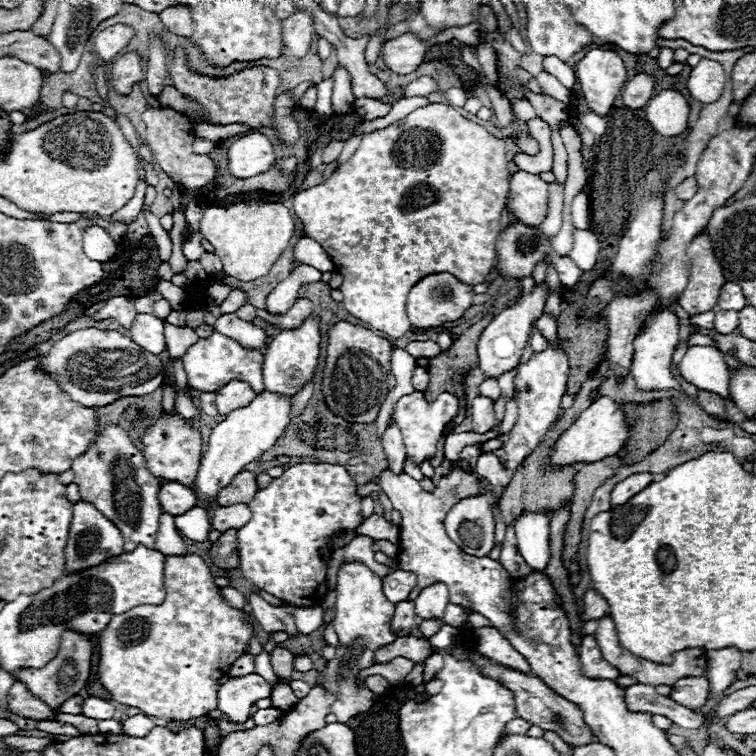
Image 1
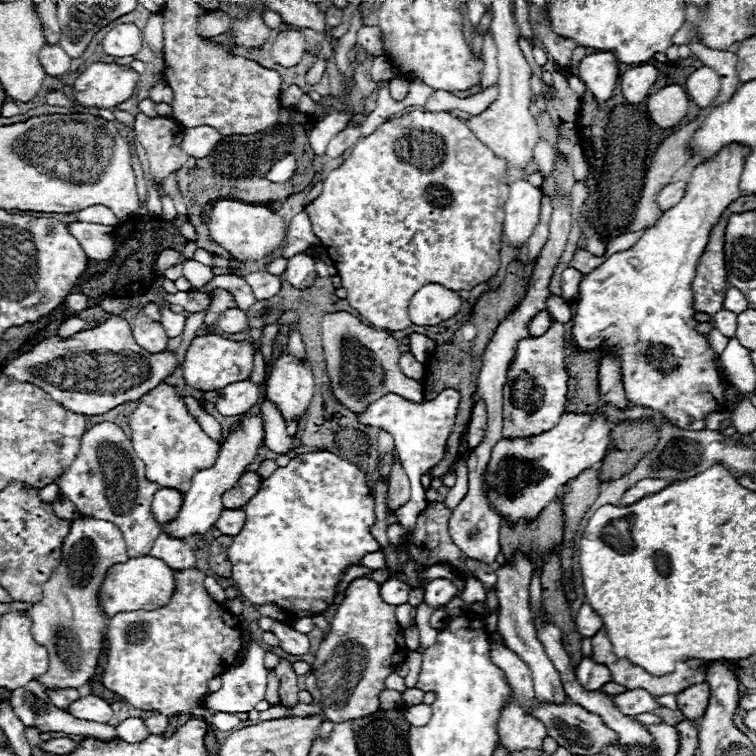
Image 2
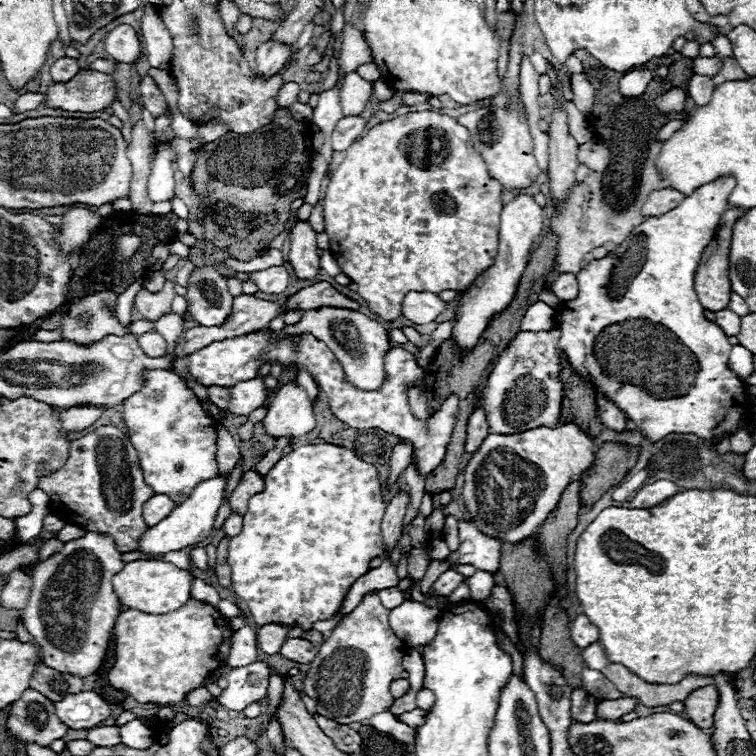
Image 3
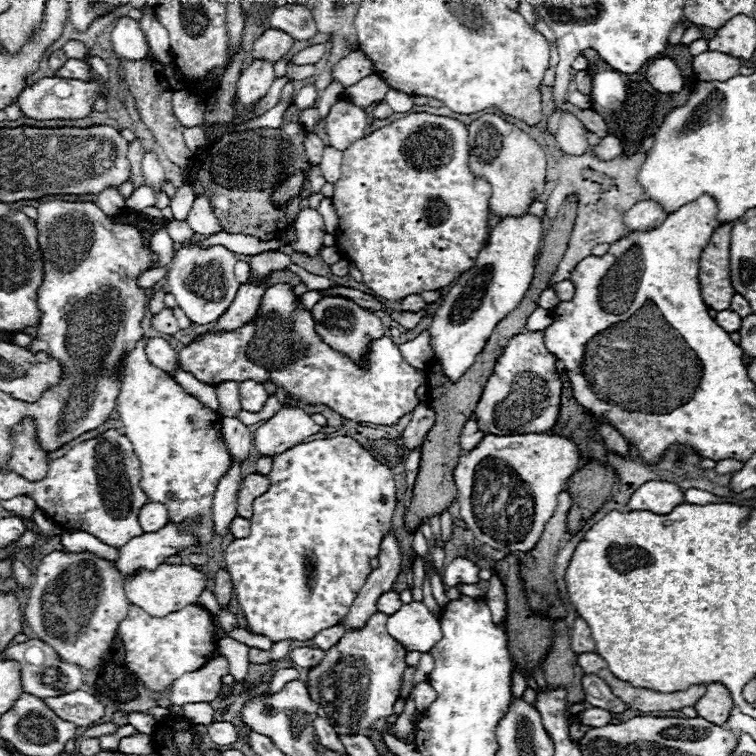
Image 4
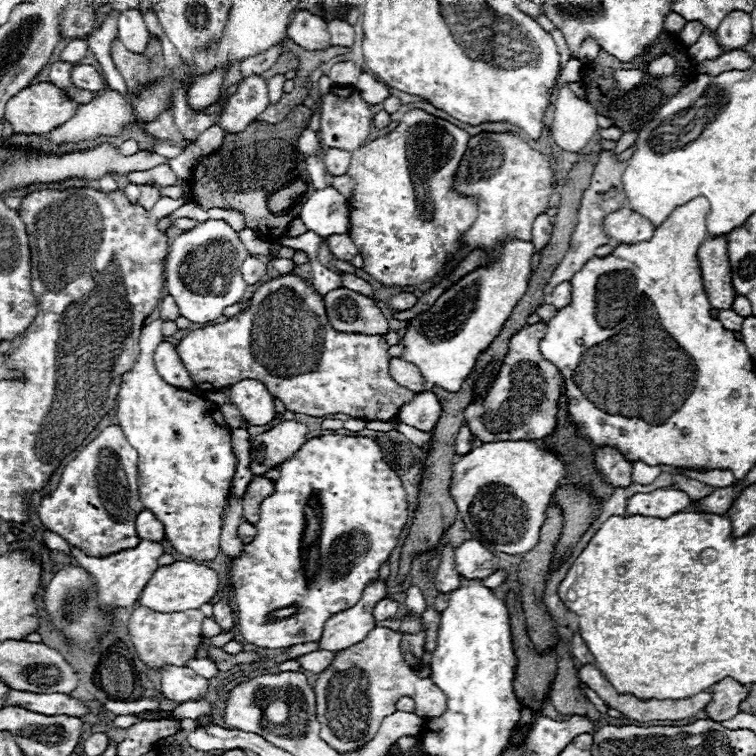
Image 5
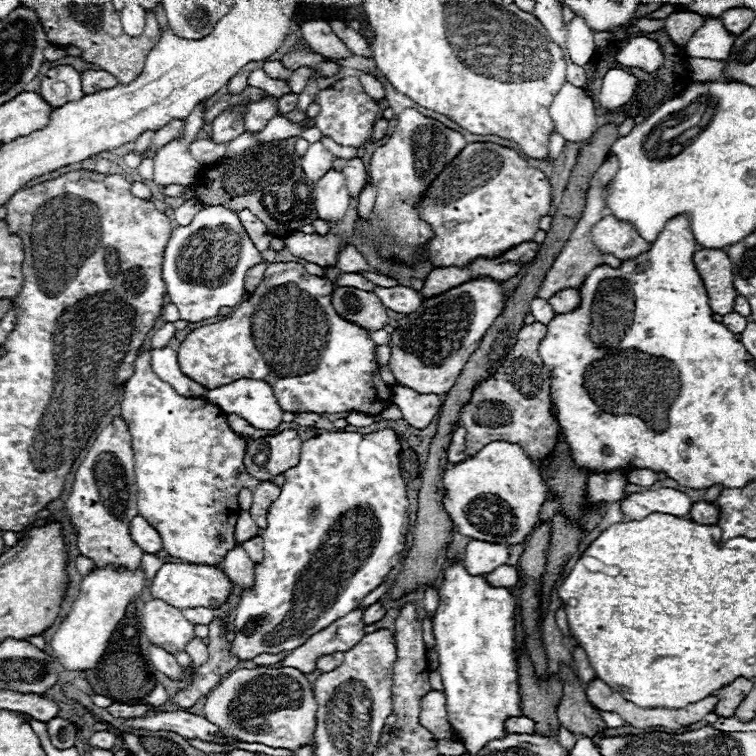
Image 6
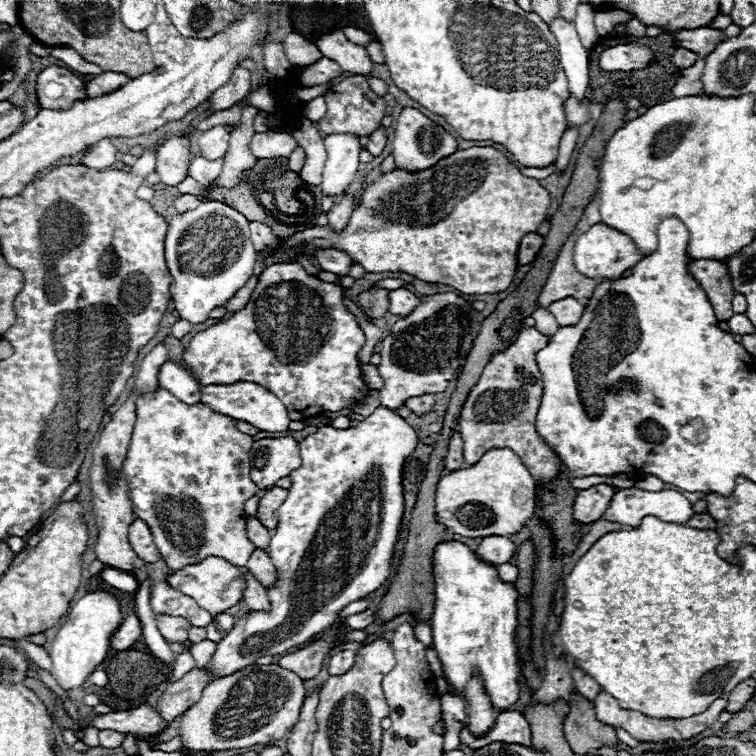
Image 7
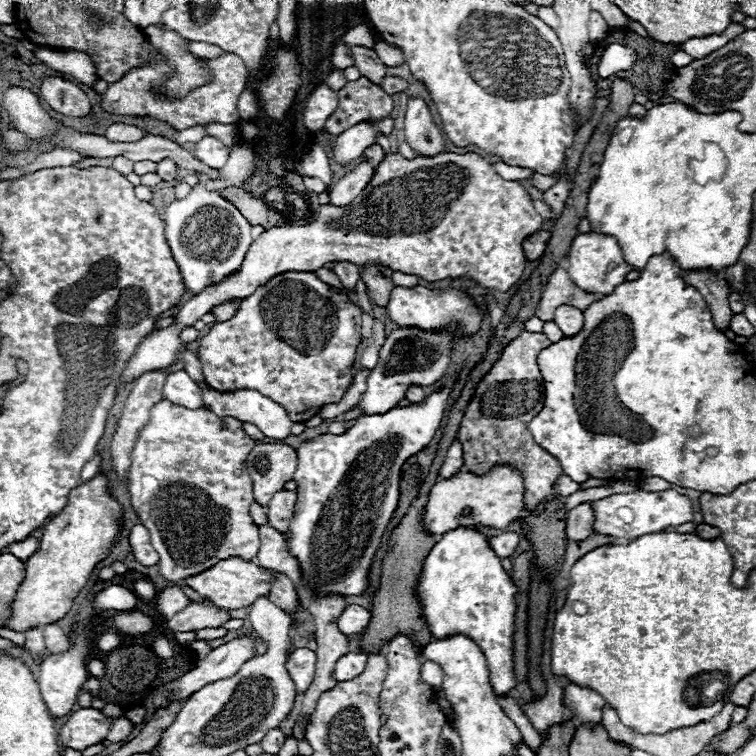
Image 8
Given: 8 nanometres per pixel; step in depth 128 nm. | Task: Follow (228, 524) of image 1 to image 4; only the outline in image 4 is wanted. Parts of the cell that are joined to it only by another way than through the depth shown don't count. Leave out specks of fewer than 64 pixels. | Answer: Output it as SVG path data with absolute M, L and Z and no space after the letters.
M236 516L234 522L230 524L230 532L234 534L234 538L244 538L244 536L248 536L248 532L250 532L250 522L248 522L246 518Z

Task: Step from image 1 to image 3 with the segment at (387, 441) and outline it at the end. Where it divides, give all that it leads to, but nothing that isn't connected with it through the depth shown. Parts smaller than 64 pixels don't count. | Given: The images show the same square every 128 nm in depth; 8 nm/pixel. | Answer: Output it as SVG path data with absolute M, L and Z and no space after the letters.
M398 492L386 504L386 514L384 514L384 520L382 520L382 540L384 540L384 548L388 548L390 552L394 550L394 546L400 540L402 520L404 520L408 504L410 504L410 496L404 494L404 492Z

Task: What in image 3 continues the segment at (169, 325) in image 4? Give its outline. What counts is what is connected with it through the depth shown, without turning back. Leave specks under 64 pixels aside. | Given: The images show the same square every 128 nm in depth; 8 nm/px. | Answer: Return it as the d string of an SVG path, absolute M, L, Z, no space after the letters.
M166 280L162 292L158 296L150 296L150 292L146 288L142 288L136 298L134 298L134 308L138 308L138 312L148 318L148 320L158 320L158 316L162 316L164 312L170 310L170 302L176 296L174 290L174 282Z

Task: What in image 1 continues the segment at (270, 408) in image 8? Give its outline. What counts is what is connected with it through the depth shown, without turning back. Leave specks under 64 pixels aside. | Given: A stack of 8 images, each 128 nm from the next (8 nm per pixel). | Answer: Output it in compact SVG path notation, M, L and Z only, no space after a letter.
M230 380L226 386L222 386L218 392L216 392L216 408L220 414L230 414L232 410L236 408L242 408L246 404L252 402L254 398L254 390L248 382L242 382L242 380Z

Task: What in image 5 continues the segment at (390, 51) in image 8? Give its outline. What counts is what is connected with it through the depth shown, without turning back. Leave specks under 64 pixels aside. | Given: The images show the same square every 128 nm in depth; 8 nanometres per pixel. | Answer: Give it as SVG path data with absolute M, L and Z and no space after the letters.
M331 20L328 22L330 43L333 46L352 46L354 42L354 28L344 20Z

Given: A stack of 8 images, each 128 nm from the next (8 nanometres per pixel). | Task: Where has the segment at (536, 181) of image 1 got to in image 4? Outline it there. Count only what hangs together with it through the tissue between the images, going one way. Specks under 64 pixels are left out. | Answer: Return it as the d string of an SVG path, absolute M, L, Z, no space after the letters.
M526 212L522 216L502 218L492 228L490 242L480 252L476 264L450 286L428 332L434 338L434 354L452 382L456 382L474 364L496 324L524 298L534 276L540 240L542 220L538 216Z

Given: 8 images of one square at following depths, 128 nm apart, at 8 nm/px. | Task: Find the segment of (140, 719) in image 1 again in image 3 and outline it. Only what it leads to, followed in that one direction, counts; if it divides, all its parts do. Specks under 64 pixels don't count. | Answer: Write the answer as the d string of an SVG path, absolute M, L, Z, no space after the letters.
M132 720L126 722L124 726L120 726L120 734L122 734L122 744L130 746L130 748L148 748L156 742L156 732L146 728L140 720Z

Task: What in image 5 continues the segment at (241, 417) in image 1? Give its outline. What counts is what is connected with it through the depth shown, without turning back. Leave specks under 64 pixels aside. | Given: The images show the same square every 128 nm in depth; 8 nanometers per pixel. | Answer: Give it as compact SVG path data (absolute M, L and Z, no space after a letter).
M142 540L136 548L120 550L118 554L110 554L106 558L90 558L90 556L82 554L82 550L78 550L78 548L74 548L71 545L70 549L76 564L84 566L90 574L94 574L94 578L98 582L98 598L100 598L100 602L102 604L116 604L118 608L136 604L142 588L146 586L146 582L152 578L154 570L158 568L158 558L162 554L166 554L164 542L146 542L146 540Z

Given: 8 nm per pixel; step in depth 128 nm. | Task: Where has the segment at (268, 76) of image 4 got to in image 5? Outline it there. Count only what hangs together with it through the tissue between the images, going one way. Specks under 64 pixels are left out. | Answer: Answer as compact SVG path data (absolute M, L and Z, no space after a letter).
M260 74L246 76L238 84L238 90L230 96L218 124L228 132L242 132L252 120L256 120L264 112L268 104L270 100L266 80Z

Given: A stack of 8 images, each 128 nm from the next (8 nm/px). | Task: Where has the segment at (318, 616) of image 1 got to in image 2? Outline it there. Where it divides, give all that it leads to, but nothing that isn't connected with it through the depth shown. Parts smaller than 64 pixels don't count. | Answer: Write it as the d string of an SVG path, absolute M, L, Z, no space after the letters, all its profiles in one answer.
M304 616L303 618L292 617L291 625L298 630L298 632L302 632L302 634L308 634L310 630L314 630L314 620L310 618L310 616Z

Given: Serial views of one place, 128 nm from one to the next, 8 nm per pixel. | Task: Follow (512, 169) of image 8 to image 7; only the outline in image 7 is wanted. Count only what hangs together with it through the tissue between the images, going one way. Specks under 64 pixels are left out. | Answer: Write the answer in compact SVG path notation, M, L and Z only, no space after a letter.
M550 164L550 166L546 166L546 168L520 168L526 176L532 176L532 178L536 178L536 180L540 180L540 178L546 178L546 176L550 176L554 170L556 170L556 164Z

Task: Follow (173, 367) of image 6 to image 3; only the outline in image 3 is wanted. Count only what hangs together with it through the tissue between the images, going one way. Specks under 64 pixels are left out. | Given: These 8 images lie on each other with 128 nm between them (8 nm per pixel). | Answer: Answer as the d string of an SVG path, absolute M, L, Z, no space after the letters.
M154 330L138 336L138 344L150 358L158 358L158 356L166 354L166 340Z

